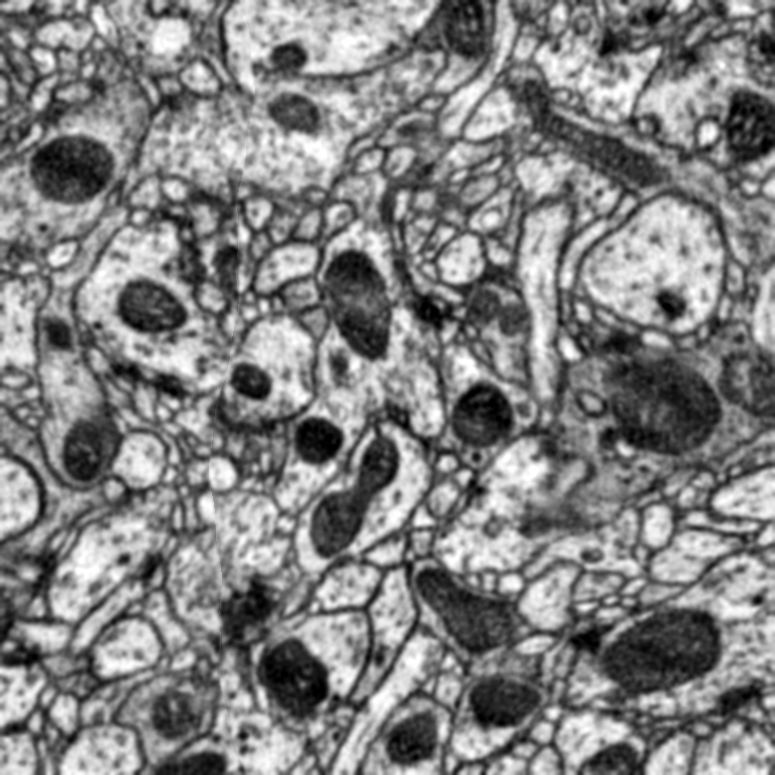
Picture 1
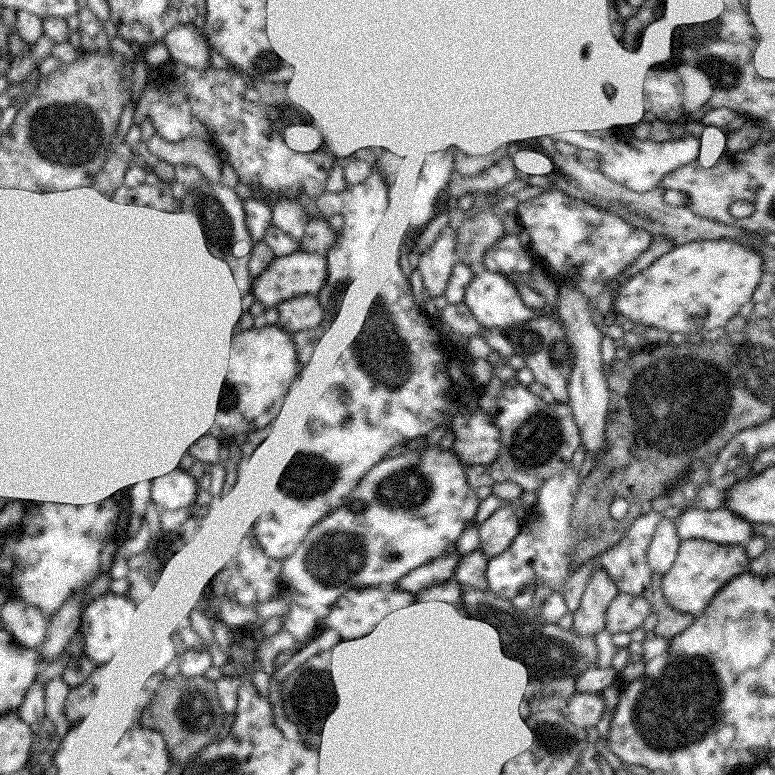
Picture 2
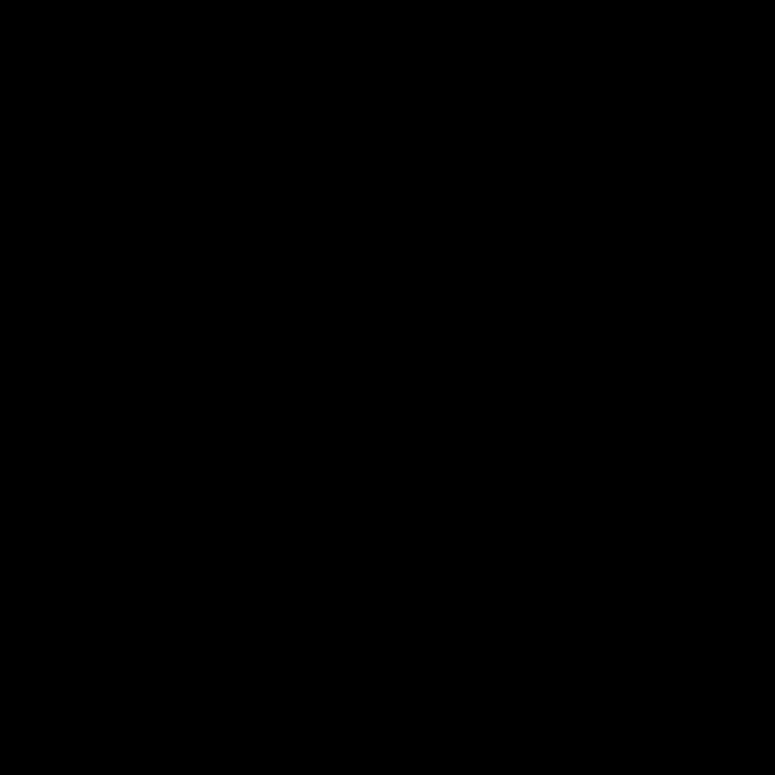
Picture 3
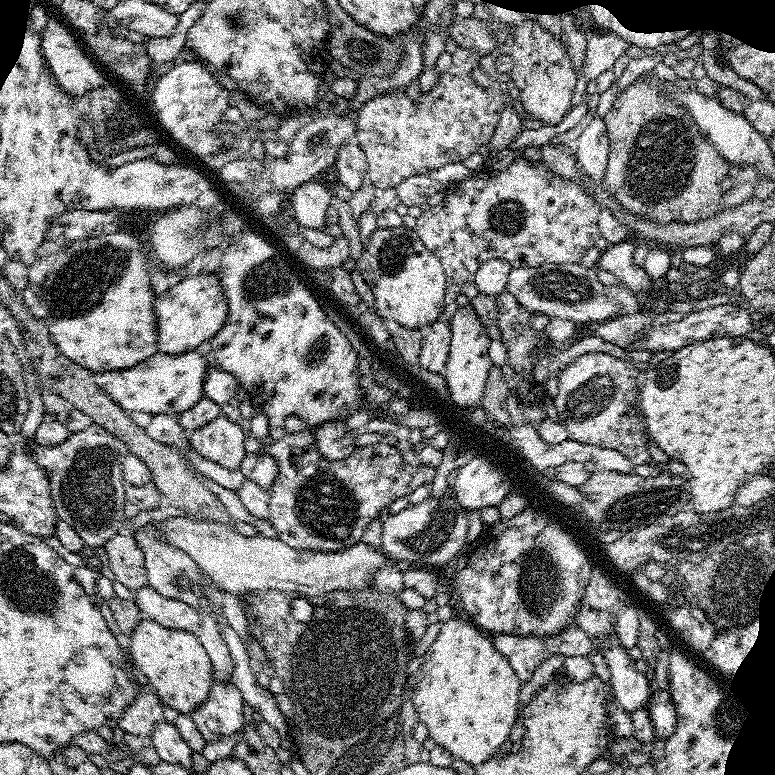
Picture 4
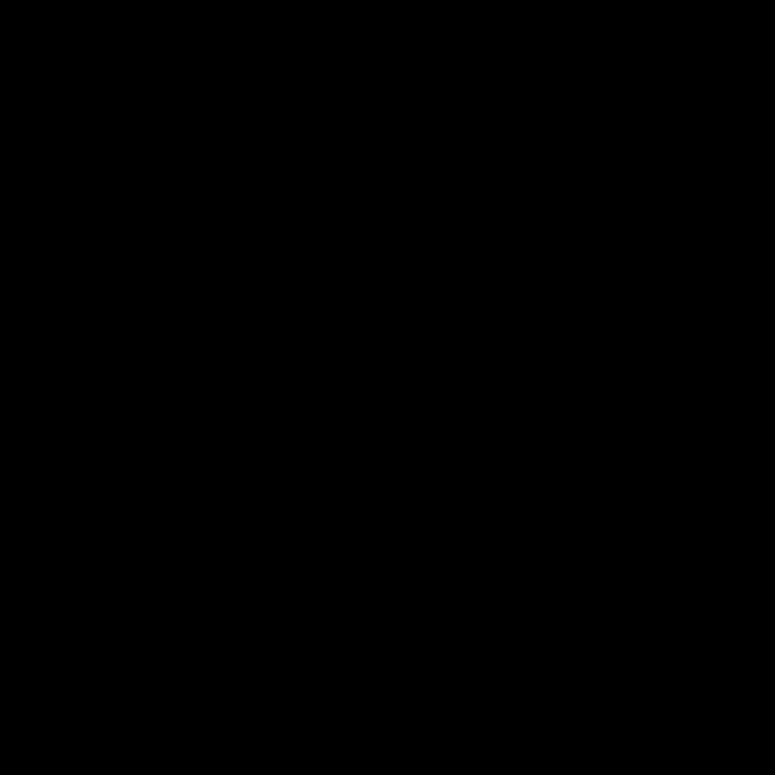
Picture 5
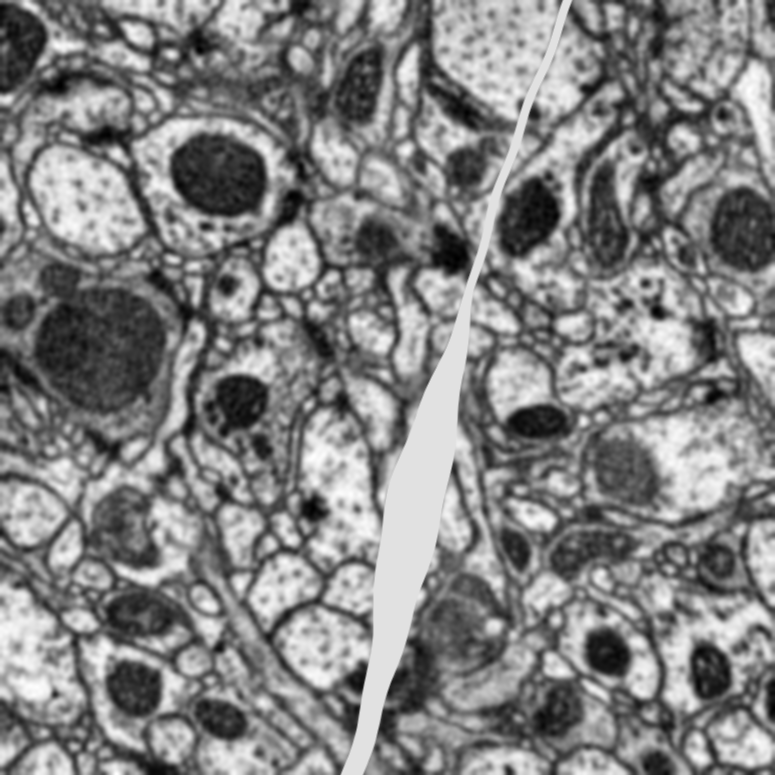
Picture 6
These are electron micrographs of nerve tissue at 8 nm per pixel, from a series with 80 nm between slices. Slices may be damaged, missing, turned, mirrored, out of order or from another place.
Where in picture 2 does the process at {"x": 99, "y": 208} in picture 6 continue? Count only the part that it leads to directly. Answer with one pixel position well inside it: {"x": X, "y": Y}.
{"x": 697, "y": 286}

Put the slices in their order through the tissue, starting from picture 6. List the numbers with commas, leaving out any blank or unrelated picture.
6, 4, 2, 1

